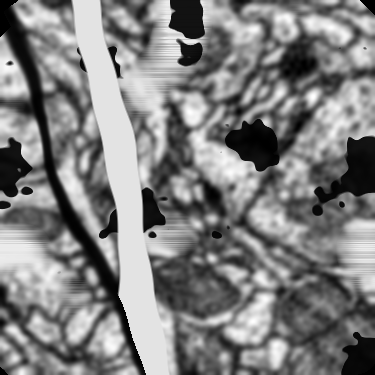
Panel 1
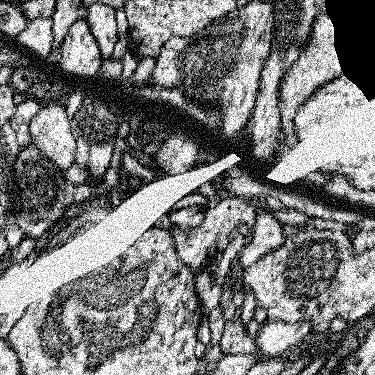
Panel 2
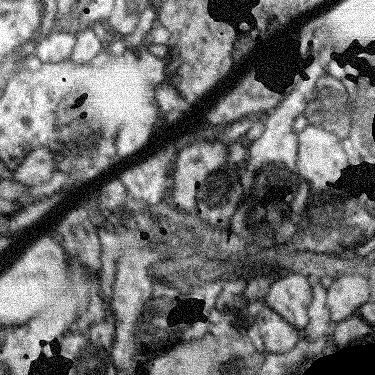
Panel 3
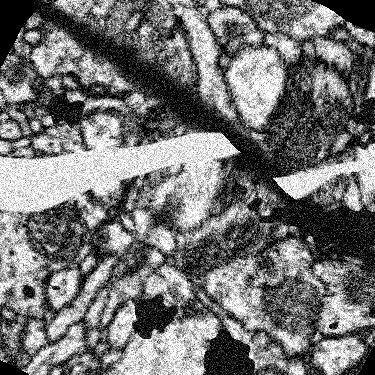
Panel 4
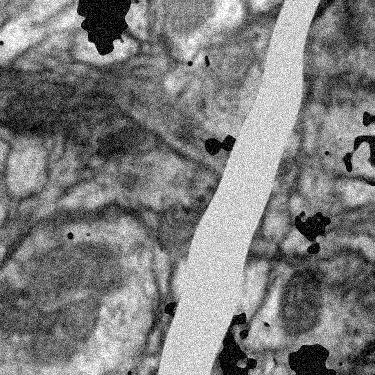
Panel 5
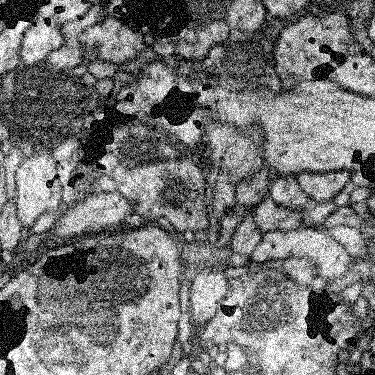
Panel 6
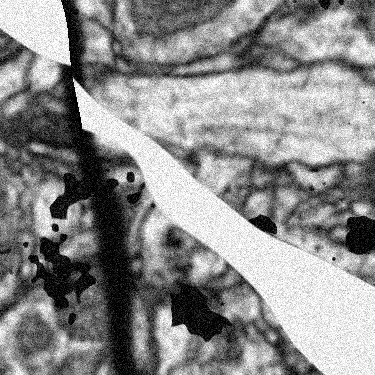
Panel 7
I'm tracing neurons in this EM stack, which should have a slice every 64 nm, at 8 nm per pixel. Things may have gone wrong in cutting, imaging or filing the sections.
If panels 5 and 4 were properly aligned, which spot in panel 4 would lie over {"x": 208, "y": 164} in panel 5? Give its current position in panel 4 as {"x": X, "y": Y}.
{"x": 197, "y": 231}

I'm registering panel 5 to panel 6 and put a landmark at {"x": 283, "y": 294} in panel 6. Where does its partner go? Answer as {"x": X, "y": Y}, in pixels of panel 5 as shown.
{"x": 310, "y": 294}

